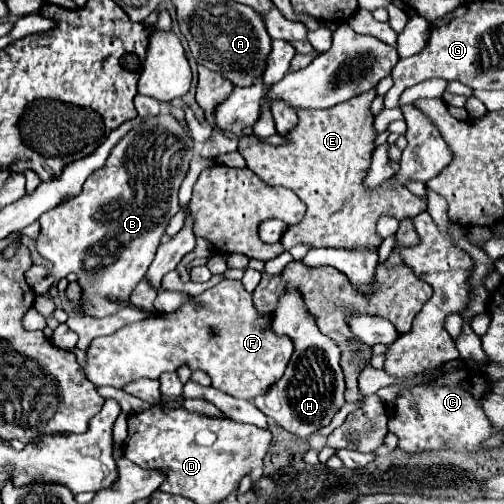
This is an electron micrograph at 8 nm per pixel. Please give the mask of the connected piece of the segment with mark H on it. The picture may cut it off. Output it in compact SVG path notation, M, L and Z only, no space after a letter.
M286 290L280 294L274 314L274 332L290 336L296 350L288 362L286 374L264 396L258 396L254 404L284 430L306 438L328 426L332 416L344 406L346 382L340 366L342 350L336 346L336 342L320 332L316 320L304 306L304 296L300 290Z

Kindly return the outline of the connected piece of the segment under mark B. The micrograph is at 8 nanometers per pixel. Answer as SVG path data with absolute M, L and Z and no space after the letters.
M158 114L148 120L144 120L140 126L136 126L130 134L126 134L120 144L114 146L112 154L108 156L108 162L92 172L88 180L84 182L82 194L64 202L64 206L56 206L56 210L50 210L40 216L40 236L36 240L38 252L48 258L56 268L64 266L62 260L78 260L76 264L68 266L74 268L78 276L78 286L82 288L80 302L76 304L76 310L82 316L90 318L104 318L110 314L116 314L118 310L126 308L130 304L130 294L136 288L136 284L144 278L148 266L152 264L152 258L156 256L156 250L160 246L160 238L170 222L170 218L178 212L178 188L188 172L188 164L194 156L194 144L192 138L186 134L186 130L178 124L178 120L170 114Z

